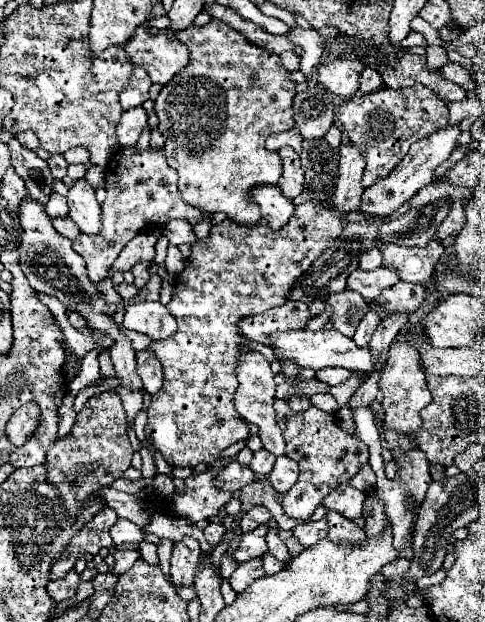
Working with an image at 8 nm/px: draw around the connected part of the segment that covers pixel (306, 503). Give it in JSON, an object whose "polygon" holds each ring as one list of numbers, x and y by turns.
{"polygon":[[274,400,276,418,286,438,286,456,298,462,298,482,284,496,284,510,292,518,308,518,330,494,330,490,342,482,350,482,352,476,368,462,368,446,356,436,340,428,336,414,324,412,316,406,308,406,302,414,294,412,286,400]]}

